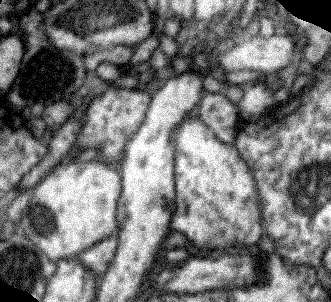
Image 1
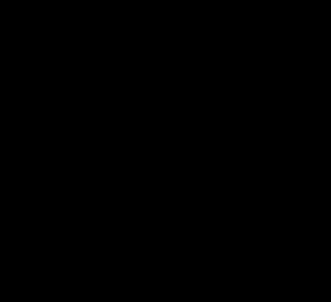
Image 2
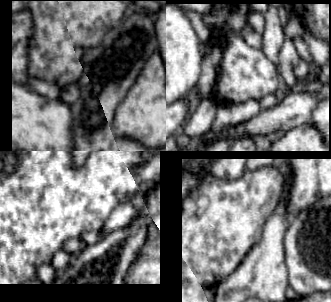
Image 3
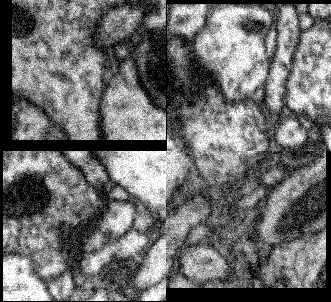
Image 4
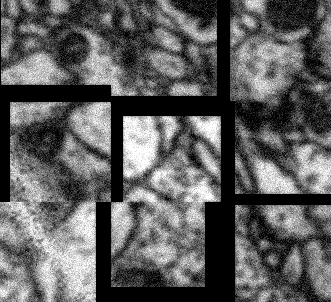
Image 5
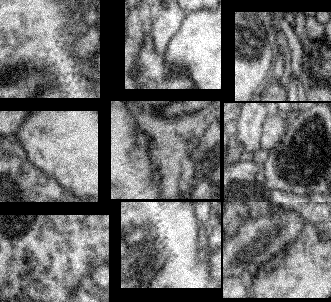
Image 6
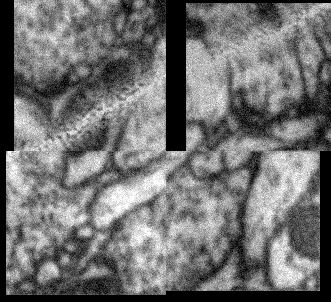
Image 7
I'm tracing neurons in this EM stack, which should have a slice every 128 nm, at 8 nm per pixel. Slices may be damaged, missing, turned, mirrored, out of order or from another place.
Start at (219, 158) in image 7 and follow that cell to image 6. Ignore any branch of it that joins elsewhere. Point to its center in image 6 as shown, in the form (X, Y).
(250, 127)

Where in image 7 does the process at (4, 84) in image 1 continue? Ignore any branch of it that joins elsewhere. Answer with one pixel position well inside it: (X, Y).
(313, 238)

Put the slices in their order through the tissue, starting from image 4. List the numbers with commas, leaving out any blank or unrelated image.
4, 1, 6, 5, 3, 7

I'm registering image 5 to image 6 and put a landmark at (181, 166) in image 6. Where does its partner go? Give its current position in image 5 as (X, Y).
(201, 144)

